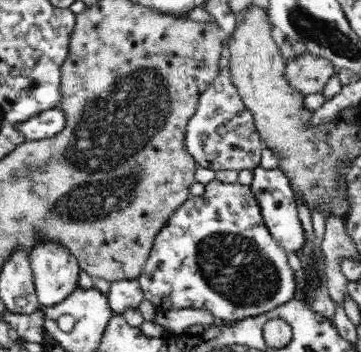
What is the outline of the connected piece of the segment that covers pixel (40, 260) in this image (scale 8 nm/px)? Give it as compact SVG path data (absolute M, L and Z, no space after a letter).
M39 243L29 253L35 293L44 307L56 306L74 292L81 268L74 255L58 243Z

